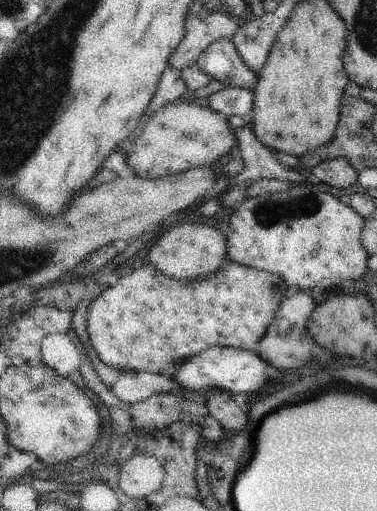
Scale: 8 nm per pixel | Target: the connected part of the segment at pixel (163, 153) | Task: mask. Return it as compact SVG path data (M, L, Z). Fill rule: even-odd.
M168 103L166 109L150 117L150 125L144 127L144 133L132 143L128 153L128 165L138 177L154 179L201 166L224 163L238 148L238 139L228 120L225 114L210 107L192 103Z

